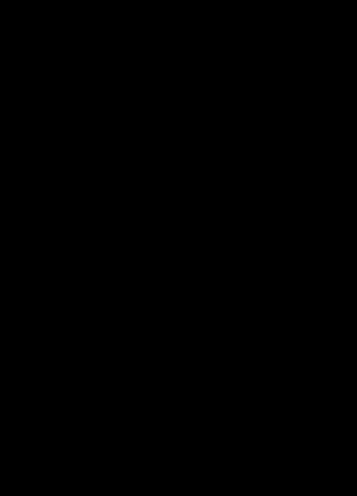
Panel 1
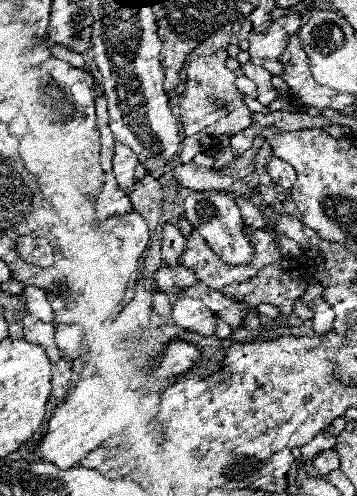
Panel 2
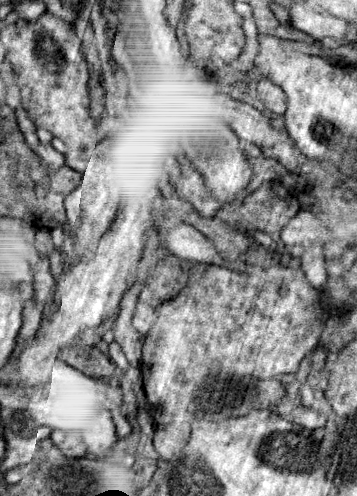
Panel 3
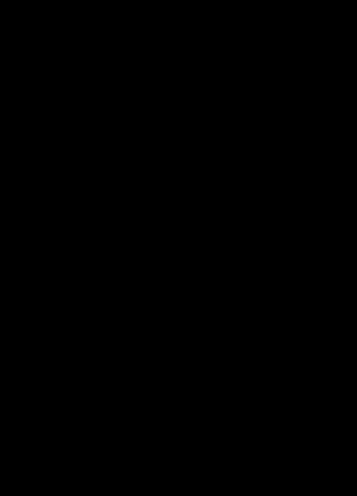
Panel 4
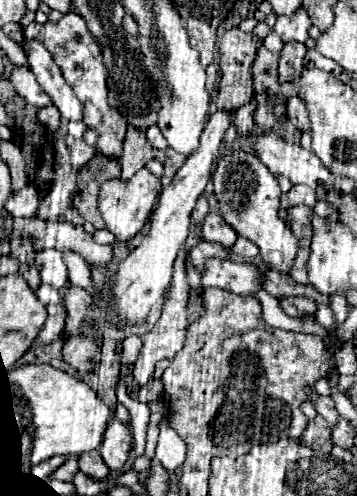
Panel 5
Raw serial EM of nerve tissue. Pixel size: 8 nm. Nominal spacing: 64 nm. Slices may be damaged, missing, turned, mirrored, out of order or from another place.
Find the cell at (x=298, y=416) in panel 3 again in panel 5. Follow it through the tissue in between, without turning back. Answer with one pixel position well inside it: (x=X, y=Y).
(x=343, y=435)

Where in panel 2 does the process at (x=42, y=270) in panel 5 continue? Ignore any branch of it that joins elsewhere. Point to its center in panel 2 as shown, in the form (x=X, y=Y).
(x=36, y=333)

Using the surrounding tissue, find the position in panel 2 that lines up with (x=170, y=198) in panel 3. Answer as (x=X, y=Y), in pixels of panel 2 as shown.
(x=179, y=276)

